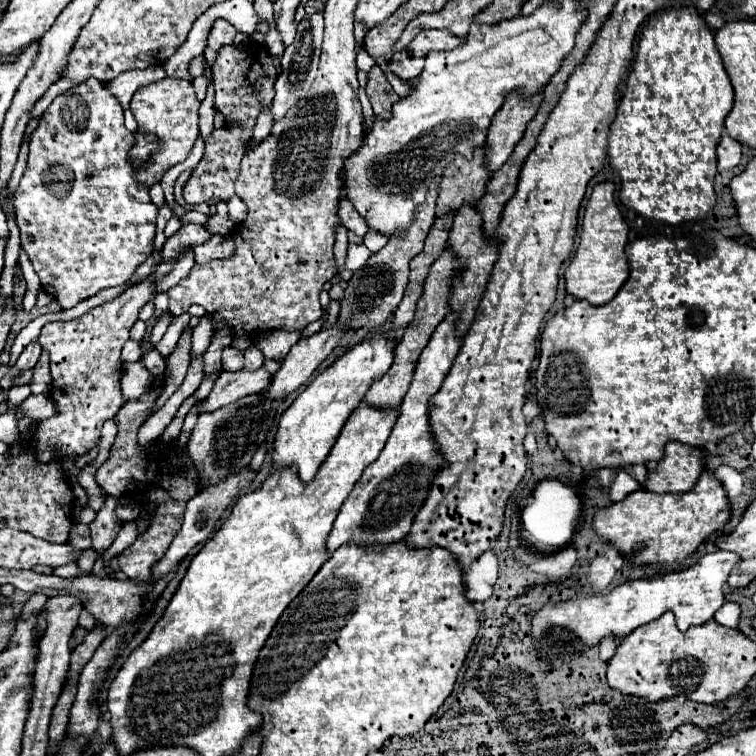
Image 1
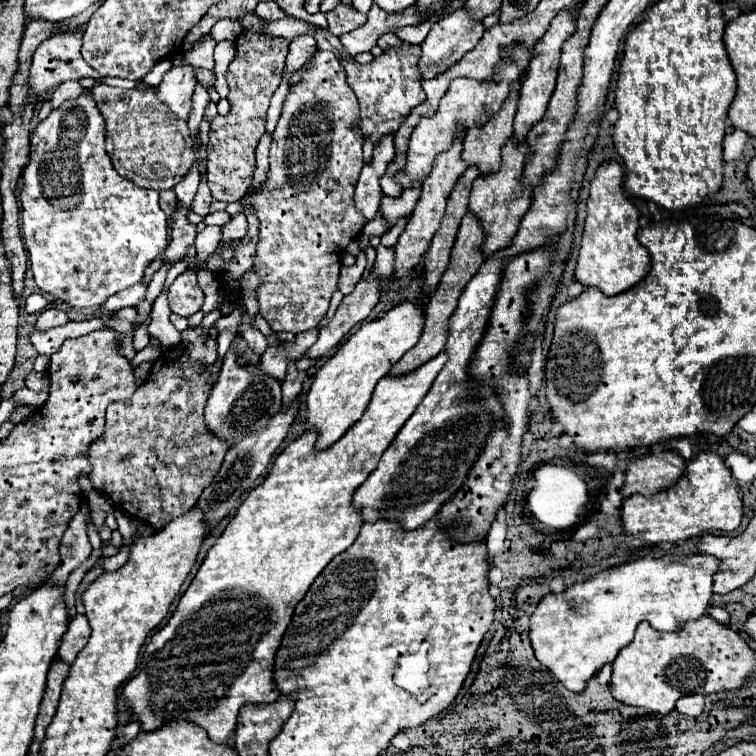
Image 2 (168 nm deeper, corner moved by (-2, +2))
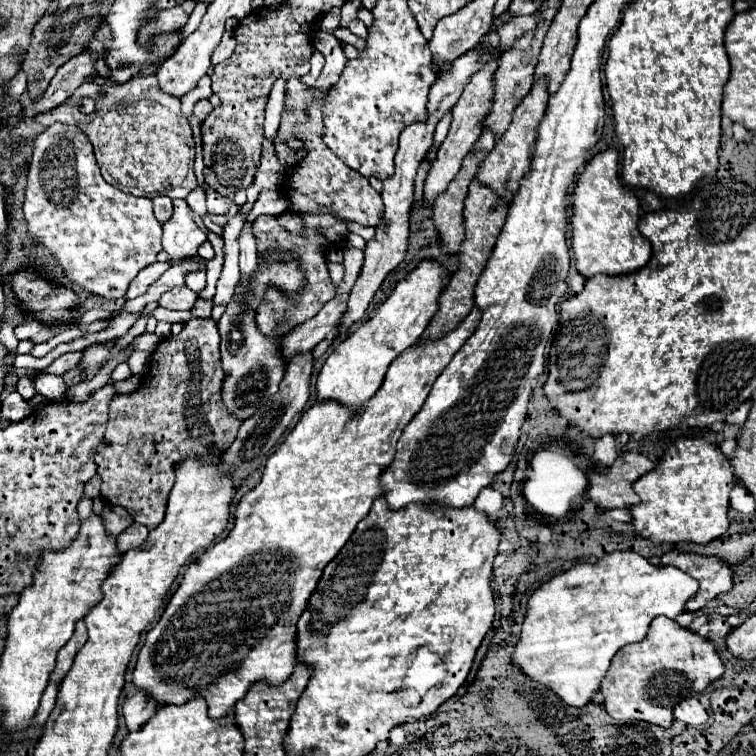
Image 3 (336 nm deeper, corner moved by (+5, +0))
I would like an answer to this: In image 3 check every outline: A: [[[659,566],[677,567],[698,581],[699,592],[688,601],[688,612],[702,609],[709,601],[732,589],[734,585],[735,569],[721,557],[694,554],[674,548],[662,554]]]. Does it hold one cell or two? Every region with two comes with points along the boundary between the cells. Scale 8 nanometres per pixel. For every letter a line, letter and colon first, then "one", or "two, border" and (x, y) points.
A: one

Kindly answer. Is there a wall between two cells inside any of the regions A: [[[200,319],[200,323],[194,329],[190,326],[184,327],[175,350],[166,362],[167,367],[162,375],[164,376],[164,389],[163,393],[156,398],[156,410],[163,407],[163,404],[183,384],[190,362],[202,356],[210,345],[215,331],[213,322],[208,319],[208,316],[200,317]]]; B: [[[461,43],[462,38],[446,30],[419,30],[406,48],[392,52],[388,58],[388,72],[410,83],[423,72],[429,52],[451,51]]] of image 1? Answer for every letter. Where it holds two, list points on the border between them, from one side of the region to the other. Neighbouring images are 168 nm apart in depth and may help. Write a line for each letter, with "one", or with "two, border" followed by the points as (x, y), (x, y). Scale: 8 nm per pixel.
A: two, border (192, 329), (189, 350), (189, 358), (191, 360)
B: one

